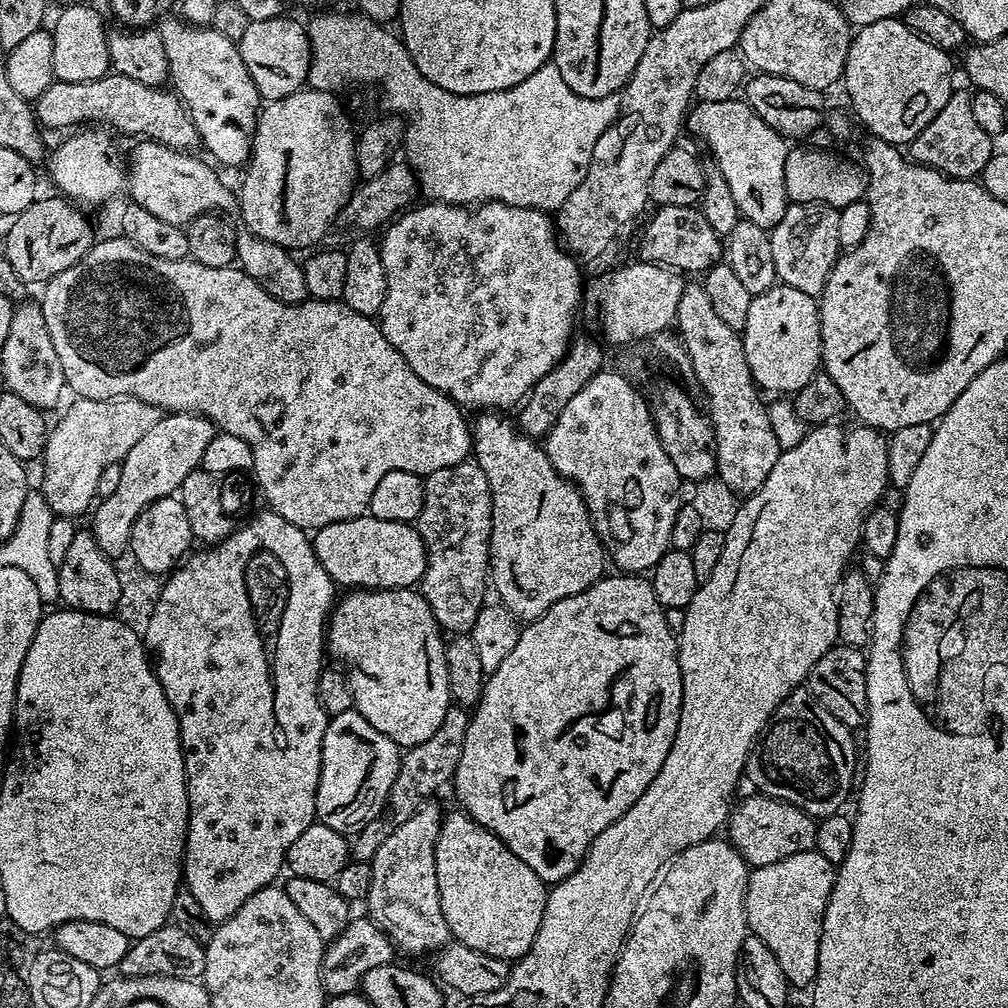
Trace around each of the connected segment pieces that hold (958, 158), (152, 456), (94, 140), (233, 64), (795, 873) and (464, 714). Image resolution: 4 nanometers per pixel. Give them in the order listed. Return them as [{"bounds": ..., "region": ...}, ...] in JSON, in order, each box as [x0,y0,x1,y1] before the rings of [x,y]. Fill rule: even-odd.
[{"bounds":[908,89,994,180],"region":[[[953,89],[945,106],[908,145],[908,154],[917,164],[939,170],[945,176],[958,180],[979,177],[994,154],[994,138],[986,134],[974,120],[972,92],[969,89]]]},{"bounds":[91,412,217,558],"region":[[[174,412],[161,415],[153,428],[139,442],[134,442],[130,454],[126,454],[120,464],[122,478],[114,494],[103,497],[91,513],[91,534],[107,556],[117,558],[129,551],[134,524],[140,515],[156,500],[179,493],[182,482],[186,482],[186,474],[200,467],[202,454],[206,454],[206,446],[217,431],[216,425],[205,416],[196,416],[193,412]]]},{"bounds":[47,126,126,206],"region":[[[92,126],[65,136],[68,137],[53,152],[51,149],[50,159],[47,161],[48,172],[56,183],[55,191],[80,206],[104,204],[111,196],[118,195],[120,187],[125,187],[126,184],[126,170],[122,164],[120,166],[120,156],[112,145],[113,137],[107,131],[97,130]]]},{"bounds":[158,18,262,169],"region":[[[179,18],[162,20],[159,21],[158,31],[162,46],[166,48],[168,80],[181,104],[188,109],[188,116],[200,135],[203,151],[208,151],[207,155],[217,165],[225,164],[228,168],[237,169],[247,165],[248,157],[252,155],[252,136],[256,132],[256,118],[262,107],[262,97],[254,86],[254,78],[250,78],[250,70],[246,70],[246,64],[242,62],[237,41],[211,26],[193,26]]]},{"bounds":[744,850,836,989],"region":[[[815,850],[790,854],[782,862],[770,862],[770,866],[752,868],[748,873],[744,899],[748,932],[770,946],[770,954],[778,958],[778,966],[793,989],[807,989],[816,983],[822,918],[835,881],[836,868]]]},{"bounds":[350,706,469,862],"region":[[[449,706],[446,710],[446,718],[442,718],[442,726],[438,726],[438,730],[434,730],[434,734],[430,734],[430,738],[426,738],[426,742],[407,749],[401,755],[398,774],[394,778],[394,786],[390,786],[390,794],[388,801],[384,804],[384,809],[372,822],[368,822],[351,841],[350,856],[352,860],[370,862],[374,854],[378,852],[378,847],[386,842],[386,838],[399,826],[402,826],[407,819],[414,818],[418,809],[429,803],[435,797],[432,795],[447,780],[449,783],[455,777],[458,758],[462,758],[462,742],[466,742],[469,719],[469,709]]]}]

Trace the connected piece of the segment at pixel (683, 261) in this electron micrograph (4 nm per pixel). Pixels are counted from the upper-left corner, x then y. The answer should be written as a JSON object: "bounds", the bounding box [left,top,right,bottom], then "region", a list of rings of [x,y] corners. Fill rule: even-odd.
{"bounds":[639,204,726,274],"region":[[[661,204],[655,211],[640,236],[639,259],[643,263],[662,264],[665,268],[675,268],[681,274],[689,274],[688,272],[703,274],[714,265],[721,263],[726,252],[725,245],[699,207],[687,208]]]}

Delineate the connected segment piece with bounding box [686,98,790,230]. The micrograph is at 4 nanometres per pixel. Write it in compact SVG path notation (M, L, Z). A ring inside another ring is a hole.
M743 99L726 102L699 101L686 117L687 127L696 128L704 144L716 155L715 167L722 170L741 217L769 230L782 222L790 203L786 194L786 158L789 141L773 130Z

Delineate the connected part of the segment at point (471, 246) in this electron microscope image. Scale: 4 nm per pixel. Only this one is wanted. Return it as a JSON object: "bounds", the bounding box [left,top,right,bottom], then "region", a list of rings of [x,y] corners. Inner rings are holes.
{"bounds":[378,202,584,410],"region":[[[424,202],[421,208],[409,207],[400,213],[383,229],[384,237],[378,240],[382,266],[386,270],[386,302],[382,302],[382,310],[378,323],[382,334],[386,334],[386,342],[406,358],[410,370],[422,378],[434,390],[468,408],[476,410],[505,410],[513,404],[519,405],[532,391],[532,387],[559,364],[567,355],[573,343],[572,327],[576,324],[576,311],[580,308],[580,299],[584,296],[584,280],[580,277],[577,257],[562,247],[557,225],[547,212],[539,212],[536,208],[523,208],[489,202],[479,206],[468,207],[462,204],[441,204]]]}

